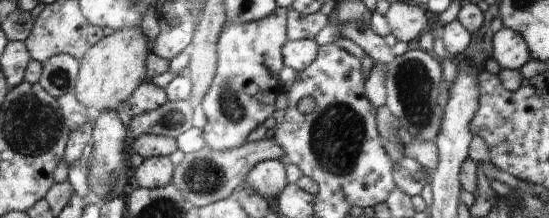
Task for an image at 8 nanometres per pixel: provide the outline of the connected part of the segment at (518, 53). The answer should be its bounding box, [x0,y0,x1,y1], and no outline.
[491,27,532,69]

